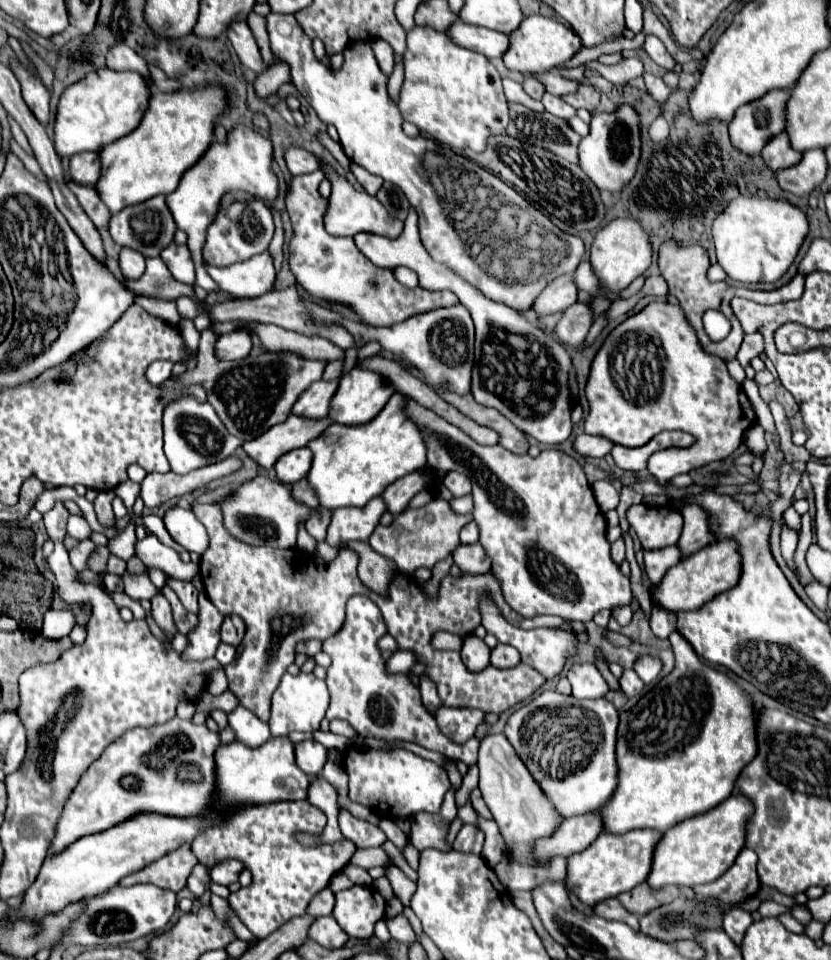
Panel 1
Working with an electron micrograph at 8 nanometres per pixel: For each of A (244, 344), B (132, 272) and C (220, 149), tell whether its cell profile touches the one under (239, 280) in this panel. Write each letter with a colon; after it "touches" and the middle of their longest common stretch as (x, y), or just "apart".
A: apart
B: apart
C: touches (211, 276)

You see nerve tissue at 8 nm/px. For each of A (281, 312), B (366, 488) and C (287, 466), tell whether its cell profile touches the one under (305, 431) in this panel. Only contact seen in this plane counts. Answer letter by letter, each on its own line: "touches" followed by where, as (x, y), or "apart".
A: apart
B: touches (318, 433)
C: touches (287, 452)

